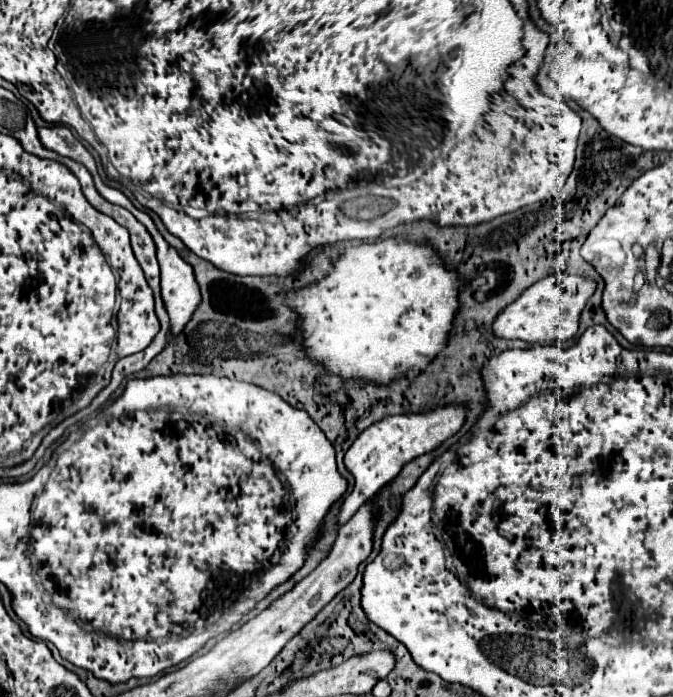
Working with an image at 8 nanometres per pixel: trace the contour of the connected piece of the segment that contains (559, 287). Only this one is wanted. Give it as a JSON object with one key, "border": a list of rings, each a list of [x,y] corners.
{"border":[[[565,271],[553,273],[529,289],[525,289],[515,303],[507,305],[499,317],[493,321],[495,337],[503,339],[523,339],[527,343],[563,343],[577,333],[579,315],[593,295],[597,283],[581,275],[569,275]]]}

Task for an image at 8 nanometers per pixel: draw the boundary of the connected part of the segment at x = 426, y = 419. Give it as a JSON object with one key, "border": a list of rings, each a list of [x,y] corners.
{"border":[[[447,405],[443,409],[435,409],[429,413],[385,417],[373,423],[371,427],[367,427],[345,453],[345,467],[355,477],[355,487],[341,503],[337,513],[337,523],[345,525],[365,501],[369,501],[385,483],[389,483],[401,471],[405,463],[409,463],[411,459],[423,453],[433,451],[445,439],[455,435],[463,427],[463,417],[465,417],[465,409],[461,409],[461,405]]]}

